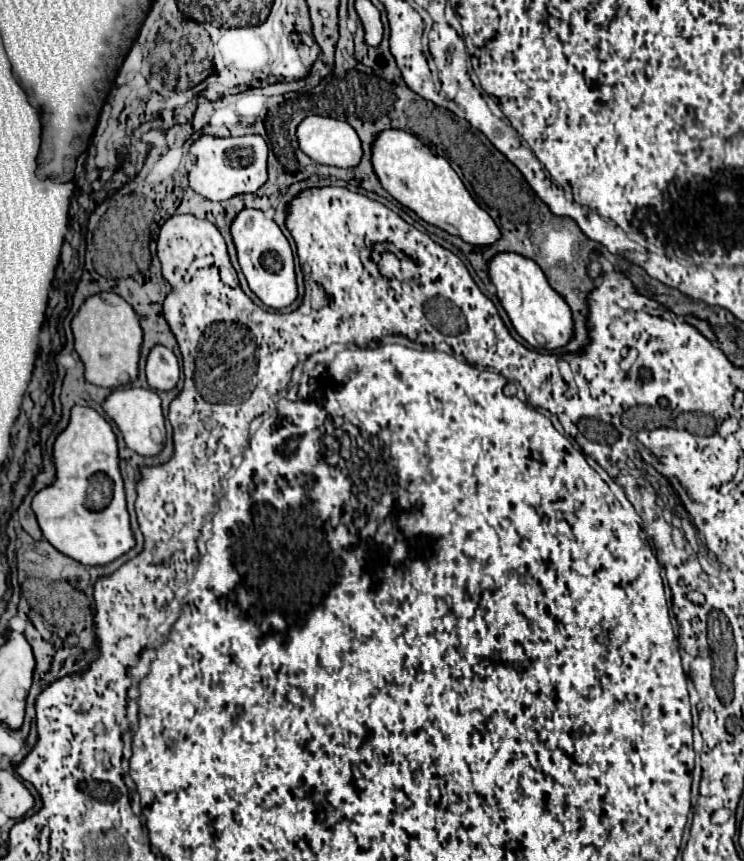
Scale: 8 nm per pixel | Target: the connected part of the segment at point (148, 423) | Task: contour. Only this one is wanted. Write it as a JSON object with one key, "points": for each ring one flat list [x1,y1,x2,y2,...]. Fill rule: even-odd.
{"points":[[115,388,103,402,103,410,109,414,109,418,117,424,117,428,123,434,125,444,143,454,143,456,153,456,161,450,163,440,165,440,165,420,161,412,161,400,151,388]]}

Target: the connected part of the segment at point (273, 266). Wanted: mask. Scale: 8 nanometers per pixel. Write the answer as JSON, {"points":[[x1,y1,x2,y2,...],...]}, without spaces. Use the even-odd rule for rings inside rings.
{"points":[[243,208,231,222,231,236,237,250,239,266,249,282,249,288,257,294,257,298,269,308,285,308,297,298,297,284,295,284,295,264,293,252,283,236,281,228,267,218,261,210]]}

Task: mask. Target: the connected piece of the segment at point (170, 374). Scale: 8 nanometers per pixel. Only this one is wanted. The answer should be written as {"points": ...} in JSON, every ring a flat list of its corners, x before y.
{"points":[[157,344,149,350,145,362,145,374,151,388,171,390,179,380,179,362,169,348]]}

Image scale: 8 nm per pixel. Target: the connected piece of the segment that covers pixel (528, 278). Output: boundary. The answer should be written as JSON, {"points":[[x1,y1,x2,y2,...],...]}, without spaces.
{"points":[[499,252,489,260,489,278,497,290,497,298,513,322,517,334,535,348,555,350,569,342,573,334,571,310,565,300,549,286,541,268,517,252]]}

